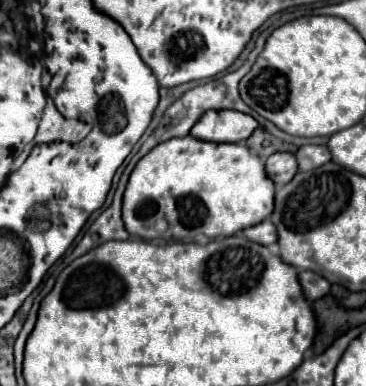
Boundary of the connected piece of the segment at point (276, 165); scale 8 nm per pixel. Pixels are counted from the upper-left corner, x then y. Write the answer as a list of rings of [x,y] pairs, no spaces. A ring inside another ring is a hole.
[[[274,153],[268,157],[266,161],[266,173],[274,179],[276,189],[284,187],[284,183],[290,183],[292,177],[298,171],[298,163],[296,157],[292,153]]]

